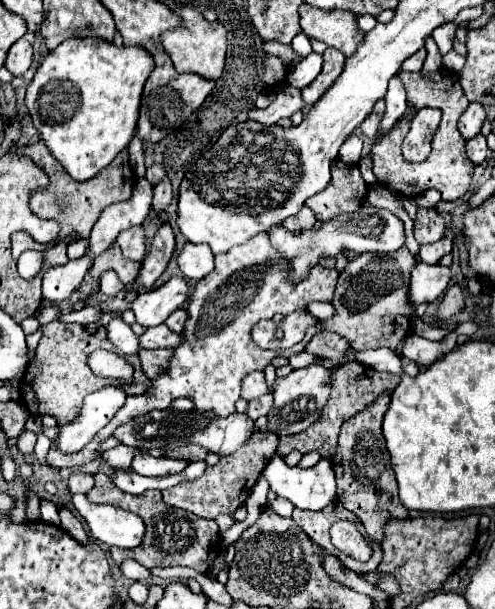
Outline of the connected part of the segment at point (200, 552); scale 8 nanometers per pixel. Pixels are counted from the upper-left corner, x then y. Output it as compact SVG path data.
M104 472L94 474L96 478L96 486L86 494L90 502L96 504L112 504L124 510L130 510L134 514L138 514L144 524L146 524L146 534L142 538L142 544L138 548L132 550L122 550L122 548L112 548L112 558L114 562L120 566L124 560L132 558L136 562L140 562L146 568L156 568L156 566L188 566L194 568L196 572L204 574L210 570L214 558L220 554L220 534L218 534L218 524L214 520L206 520L206 518L198 518L196 514L190 514L186 510L178 510L172 508L168 504L164 504L162 500L162 492L160 490L146 490L140 496L132 496L128 492L122 492L112 478L108 478Z

